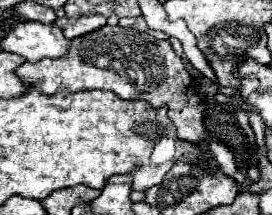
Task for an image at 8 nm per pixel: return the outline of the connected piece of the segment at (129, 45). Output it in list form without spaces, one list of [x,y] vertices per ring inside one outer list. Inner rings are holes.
[[[102,26],[90,34],[84,34],[82,38],[72,38],[70,40],[70,48],[62,58],[44,58],[36,64],[24,62],[24,66],[18,66],[16,70],[18,78],[22,78],[22,82],[26,82],[26,86],[32,86],[44,94],[54,94],[62,88],[68,90],[92,90],[92,88],[100,88],[100,90],[112,90],[114,94],[118,94],[124,100],[148,100],[152,106],[172,106],[172,122],[178,128],[178,138],[182,140],[190,140],[190,142],[202,142],[206,140],[209,144],[209,152],[211,159],[214,161],[218,169],[227,176],[233,178],[239,185],[249,186],[253,182],[248,180],[238,170],[234,155],[230,150],[216,138],[206,138],[204,136],[204,102],[196,92],[194,80],[188,74],[184,62],[176,56],[174,48],[170,46],[168,40],[156,40],[154,36],[146,34],[146,32],[138,32],[134,28],[120,28],[120,26]]]

